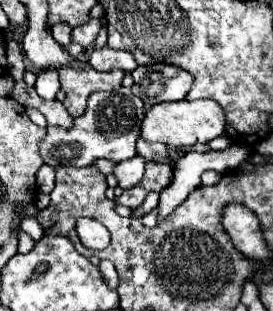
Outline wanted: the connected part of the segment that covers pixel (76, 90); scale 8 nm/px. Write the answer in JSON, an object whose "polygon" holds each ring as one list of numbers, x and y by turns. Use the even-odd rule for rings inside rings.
{"polygon":[[79,58,79,64,71,64,71,68,61,68,59,74,61,74,61,90,65,92,63,104,73,118,83,114,91,92,119,90,121,80,125,76,121,70,97,72,83,58]]}

